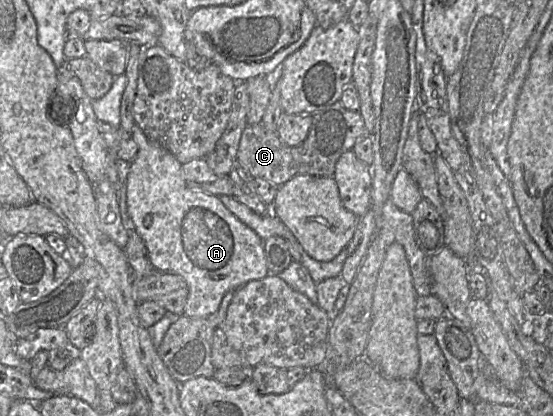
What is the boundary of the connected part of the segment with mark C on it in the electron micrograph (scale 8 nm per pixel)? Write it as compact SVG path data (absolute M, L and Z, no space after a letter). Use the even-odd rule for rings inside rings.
M341 101L327 106L312 115L307 138L298 146L287 146L277 131L267 129L262 122L248 124L244 129L237 153L237 162L254 177L260 177L280 187L296 175L331 177L340 156L368 132L359 111L346 109Z

